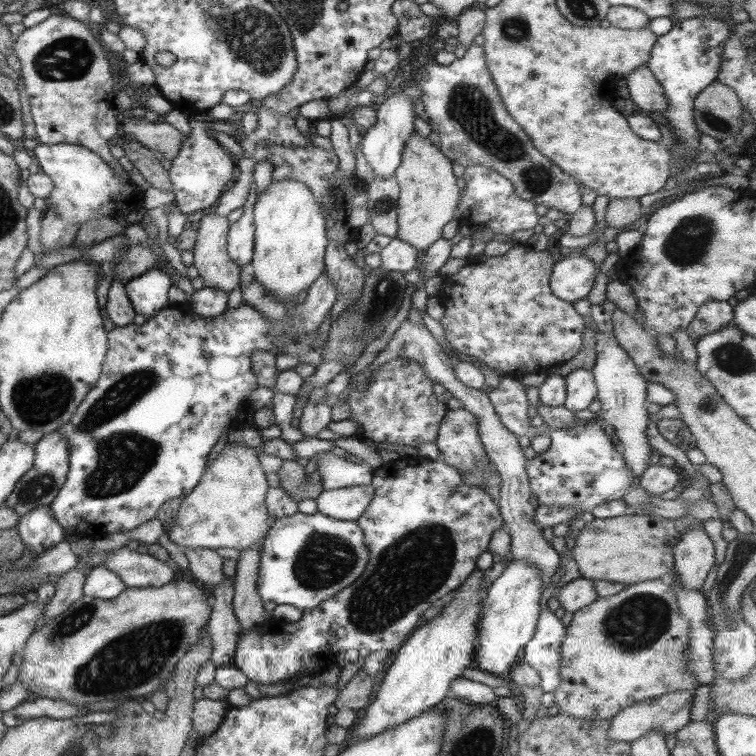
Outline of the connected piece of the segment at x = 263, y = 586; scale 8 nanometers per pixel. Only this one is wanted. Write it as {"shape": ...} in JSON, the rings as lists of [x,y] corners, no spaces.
{"shape":[[[296,512],[270,520],[269,530],[259,550],[259,568],[257,568],[257,595],[261,602],[269,600],[277,604],[289,604],[300,611],[311,610],[349,586],[363,572],[369,558],[369,549],[363,543],[363,531],[355,521],[335,520],[323,516],[321,512],[301,514]]]}

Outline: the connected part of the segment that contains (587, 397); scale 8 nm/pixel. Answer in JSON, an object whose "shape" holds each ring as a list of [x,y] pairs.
{"shape":[[[574,369],[564,376],[566,397],[562,404],[571,412],[585,410],[596,398],[596,384],[591,370]]]}

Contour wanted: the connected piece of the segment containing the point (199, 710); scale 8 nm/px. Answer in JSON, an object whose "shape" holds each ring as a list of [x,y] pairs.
{"shape":[[[199,699],[192,708],[192,730],[197,733],[197,741],[213,734],[228,714],[229,704],[223,700]]]}

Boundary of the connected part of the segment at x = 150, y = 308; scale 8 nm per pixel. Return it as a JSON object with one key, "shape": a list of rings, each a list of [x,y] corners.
{"shape":[[[149,269],[141,276],[124,282],[125,294],[135,315],[151,318],[168,306],[167,290],[171,286],[169,275],[160,269]]]}

